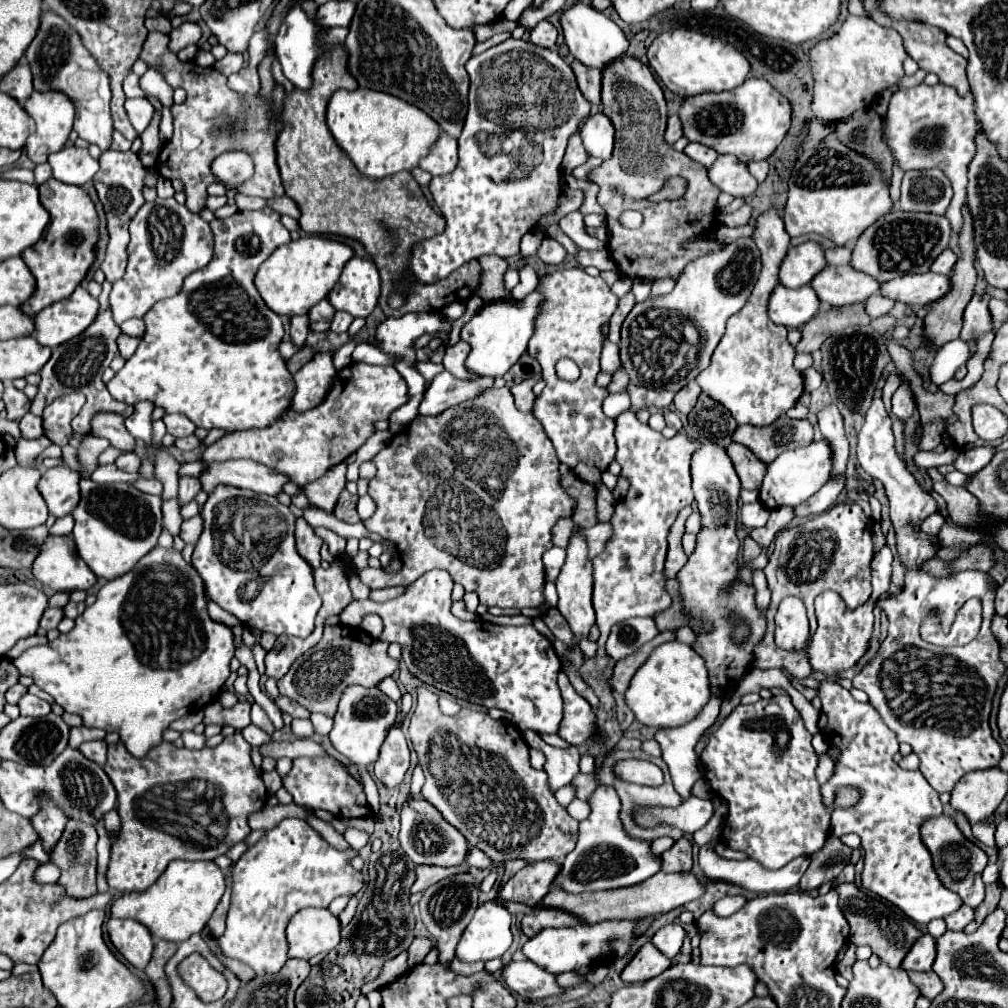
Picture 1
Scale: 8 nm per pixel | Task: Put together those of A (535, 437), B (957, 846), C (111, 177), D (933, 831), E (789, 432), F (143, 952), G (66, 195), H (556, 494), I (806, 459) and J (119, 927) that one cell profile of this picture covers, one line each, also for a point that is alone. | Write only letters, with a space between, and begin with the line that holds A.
A H
B D
C
E
F J
G
I

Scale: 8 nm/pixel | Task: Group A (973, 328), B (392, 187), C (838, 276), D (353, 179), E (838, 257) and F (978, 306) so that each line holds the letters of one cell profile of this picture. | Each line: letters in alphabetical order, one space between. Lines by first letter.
A F
B D
C
E

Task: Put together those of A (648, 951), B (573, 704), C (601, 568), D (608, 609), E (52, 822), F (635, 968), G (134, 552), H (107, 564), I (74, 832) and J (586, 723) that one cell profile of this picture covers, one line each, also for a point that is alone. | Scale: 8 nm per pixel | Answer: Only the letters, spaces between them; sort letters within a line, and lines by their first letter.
A F
B J
C D
E
G H
I

